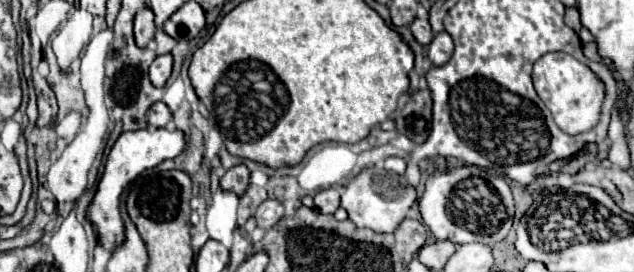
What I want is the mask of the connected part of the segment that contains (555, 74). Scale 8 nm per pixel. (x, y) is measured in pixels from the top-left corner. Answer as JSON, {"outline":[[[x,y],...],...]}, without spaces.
{"outline":[[[548,52],[534,62],[532,70],[534,90],[540,100],[548,106],[554,122],[566,134],[580,134],[590,130],[600,118],[600,106],[604,100],[604,84],[588,70],[586,64],[578,62],[566,52]]]}

